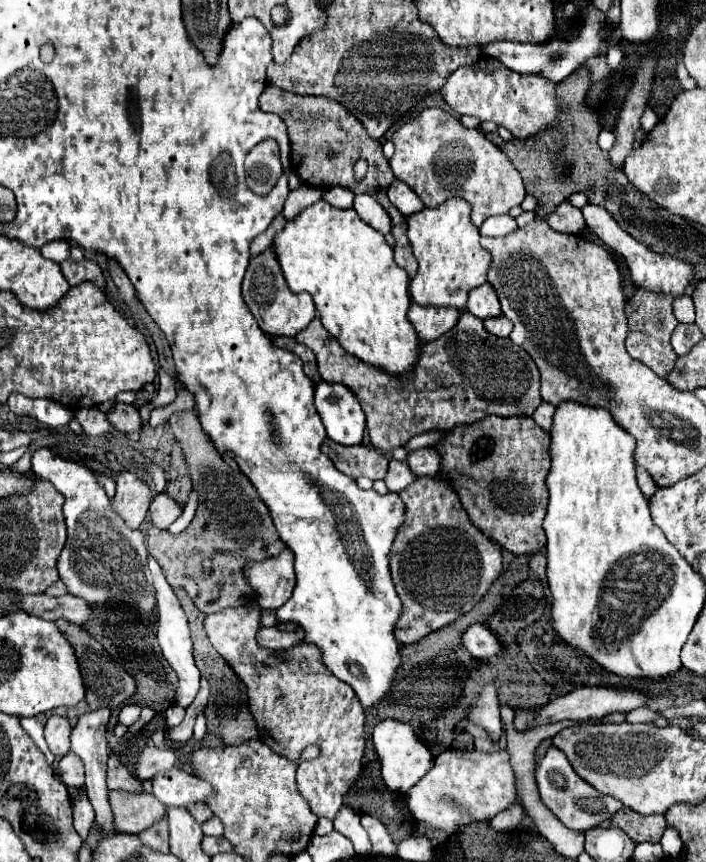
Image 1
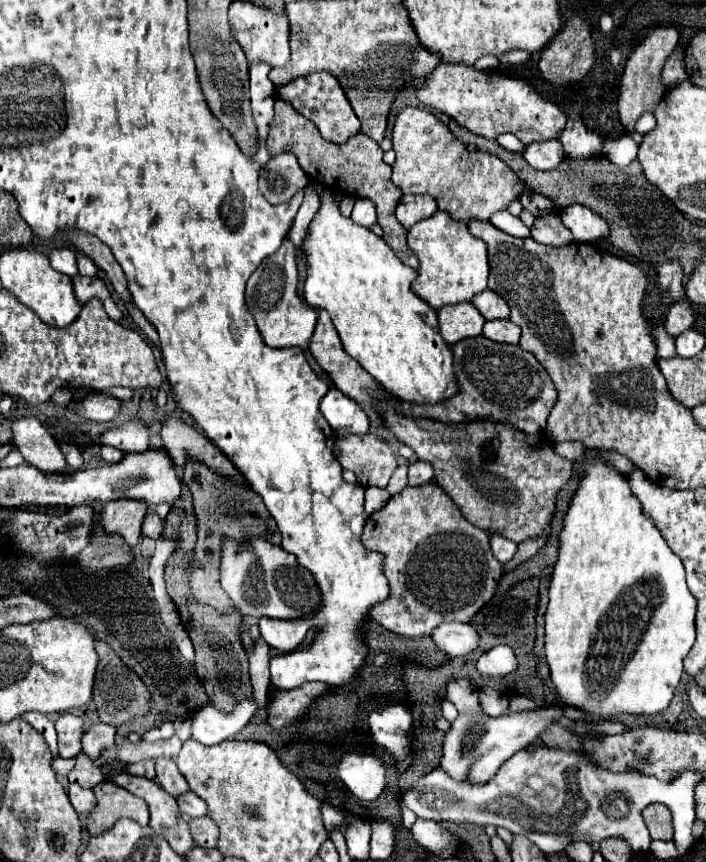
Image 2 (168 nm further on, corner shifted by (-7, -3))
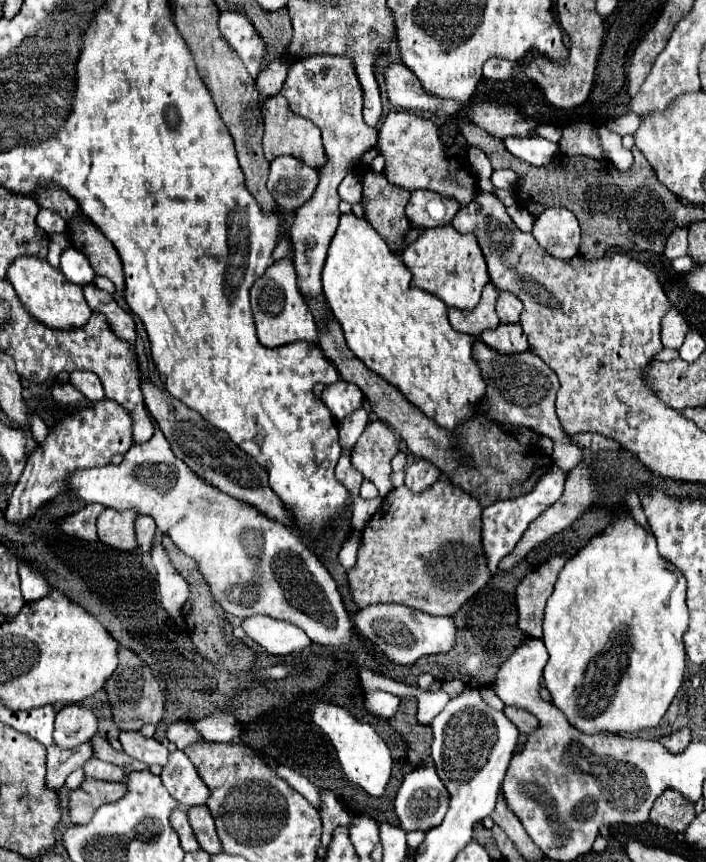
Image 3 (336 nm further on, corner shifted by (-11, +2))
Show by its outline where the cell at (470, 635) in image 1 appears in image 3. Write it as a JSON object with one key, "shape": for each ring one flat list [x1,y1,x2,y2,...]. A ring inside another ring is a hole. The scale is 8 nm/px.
{"shape":[[379,603,355,611,351,619,363,639,371,641,379,653,383,653,389,661,401,667,411,667,425,655,447,653,455,645,455,625,451,617,437,617,403,605]]}

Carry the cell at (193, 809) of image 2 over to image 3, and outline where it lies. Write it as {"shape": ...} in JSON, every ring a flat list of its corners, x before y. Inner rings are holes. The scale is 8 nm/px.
{"shape":[[179,749,169,755,169,761,161,771,161,781,169,795,185,807,203,805,209,799,209,789,199,777,195,765]]}

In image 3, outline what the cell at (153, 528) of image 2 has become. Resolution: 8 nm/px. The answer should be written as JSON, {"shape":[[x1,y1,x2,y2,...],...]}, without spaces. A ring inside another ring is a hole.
{"shape":[[137,515,135,519,135,537,137,537,137,551,141,555,147,555,151,549,151,541,155,537,155,521,147,515]]}

